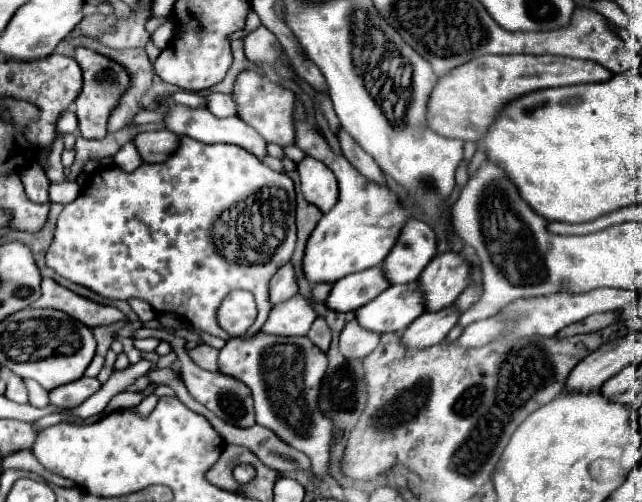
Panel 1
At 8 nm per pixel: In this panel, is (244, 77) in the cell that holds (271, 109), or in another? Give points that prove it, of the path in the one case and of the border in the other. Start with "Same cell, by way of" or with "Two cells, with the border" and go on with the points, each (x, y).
Same cell, by way of (258, 94)

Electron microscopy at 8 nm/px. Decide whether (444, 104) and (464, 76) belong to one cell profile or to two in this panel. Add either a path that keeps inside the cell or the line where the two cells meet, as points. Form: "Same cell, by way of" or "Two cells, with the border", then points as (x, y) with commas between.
Same cell, by way of (448, 104)

